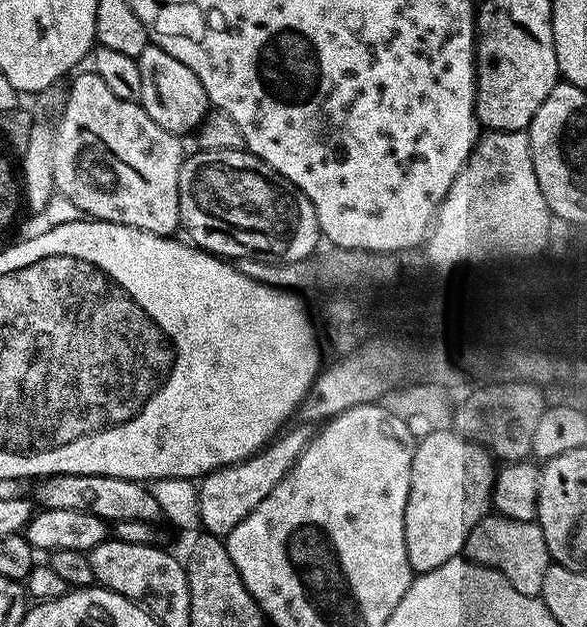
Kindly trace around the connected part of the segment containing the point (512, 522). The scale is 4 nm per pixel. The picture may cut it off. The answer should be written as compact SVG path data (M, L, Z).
M487 515L472 527L472 535L468 535L464 556L468 561L475 561L489 569L495 569L510 586L520 595L541 597L544 587L544 575L548 575L548 567L552 564L548 543L544 543L544 531L537 520L521 521L497 515Z

